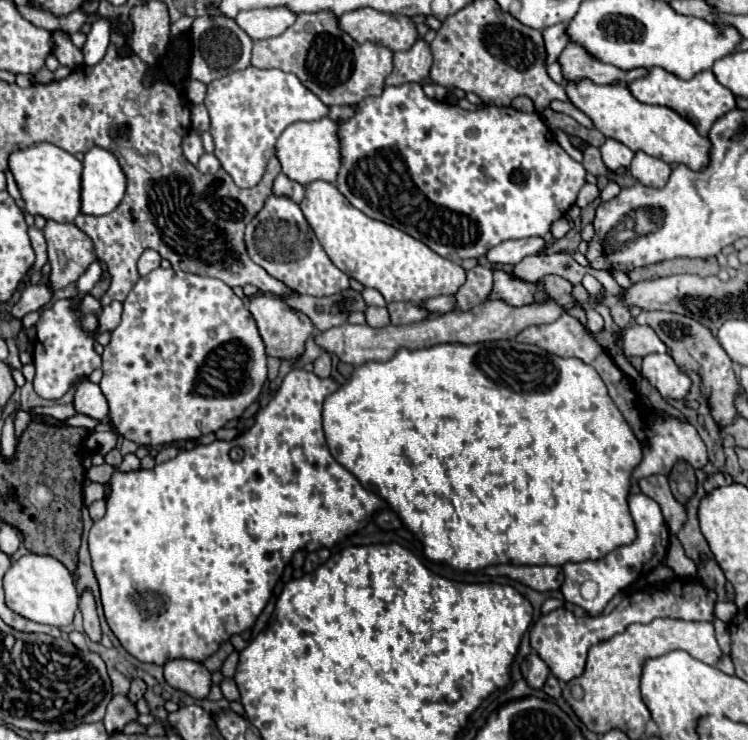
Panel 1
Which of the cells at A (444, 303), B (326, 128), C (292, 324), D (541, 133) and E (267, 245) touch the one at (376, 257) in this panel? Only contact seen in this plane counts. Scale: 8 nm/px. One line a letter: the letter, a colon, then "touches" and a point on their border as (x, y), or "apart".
A: touches (435, 296)
B: touches (321, 180)
C: apart
D: touches (394, 226)
E: touches (321, 244)

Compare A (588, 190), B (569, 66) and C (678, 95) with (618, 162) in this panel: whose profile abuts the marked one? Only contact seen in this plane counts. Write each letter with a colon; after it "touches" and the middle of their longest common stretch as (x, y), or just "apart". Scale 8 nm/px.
A: apart
B: apart
C: apart

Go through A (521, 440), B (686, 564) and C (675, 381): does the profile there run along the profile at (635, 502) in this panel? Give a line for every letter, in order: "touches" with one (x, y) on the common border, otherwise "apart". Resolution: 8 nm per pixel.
A: touches (614, 548)
B: touches (667, 548)
C: apart

